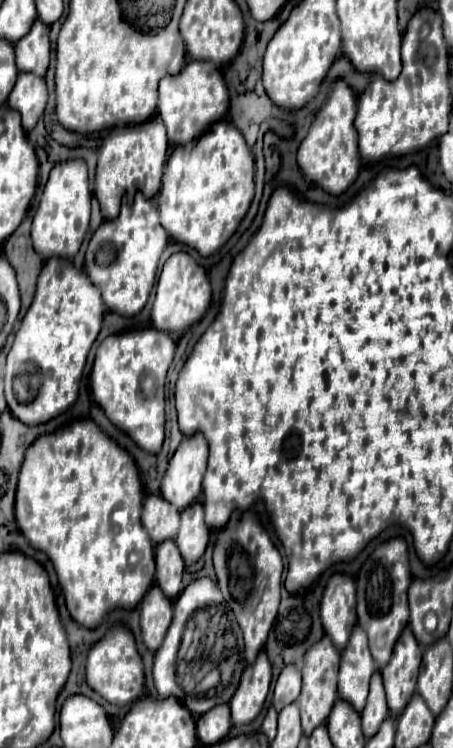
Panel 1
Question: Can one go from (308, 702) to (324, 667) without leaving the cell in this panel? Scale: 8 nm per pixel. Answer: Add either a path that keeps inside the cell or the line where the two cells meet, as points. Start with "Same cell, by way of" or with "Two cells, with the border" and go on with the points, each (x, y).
Same cell, by way of (311, 702), (310, 686)

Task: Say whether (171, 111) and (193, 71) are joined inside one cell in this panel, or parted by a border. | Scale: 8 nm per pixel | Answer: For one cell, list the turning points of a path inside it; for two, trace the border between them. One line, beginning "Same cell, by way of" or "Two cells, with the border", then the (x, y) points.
Same cell, by way of (178, 91)

